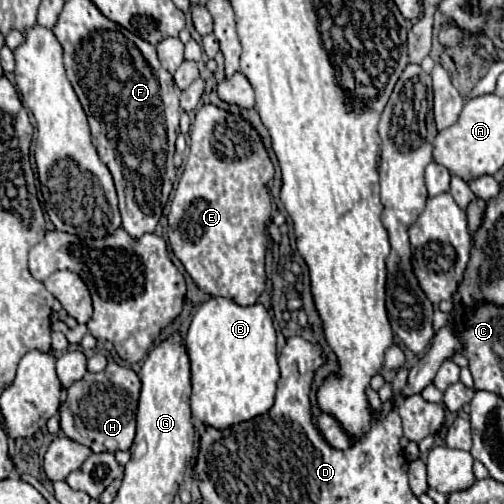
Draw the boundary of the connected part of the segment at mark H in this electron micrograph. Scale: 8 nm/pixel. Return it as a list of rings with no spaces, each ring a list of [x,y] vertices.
[[[116,362],[108,364],[106,370],[86,376],[68,388],[68,398],[60,406],[60,430],[64,436],[78,444],[88,446],[92,452],[116,452],[128,450],[134,442],[136,432],[136,408],[140,398],[140,378],[138,374]]]

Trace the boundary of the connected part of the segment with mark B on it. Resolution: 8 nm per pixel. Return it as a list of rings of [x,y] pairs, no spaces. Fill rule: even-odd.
[[[222,296],[206,300],[192,318],[186,348],[192,368],[190,404],[198,420],[214,428],[228,428],[272,408],[280,368],[276,330],[264,304],[238,306],[232,298]]]

